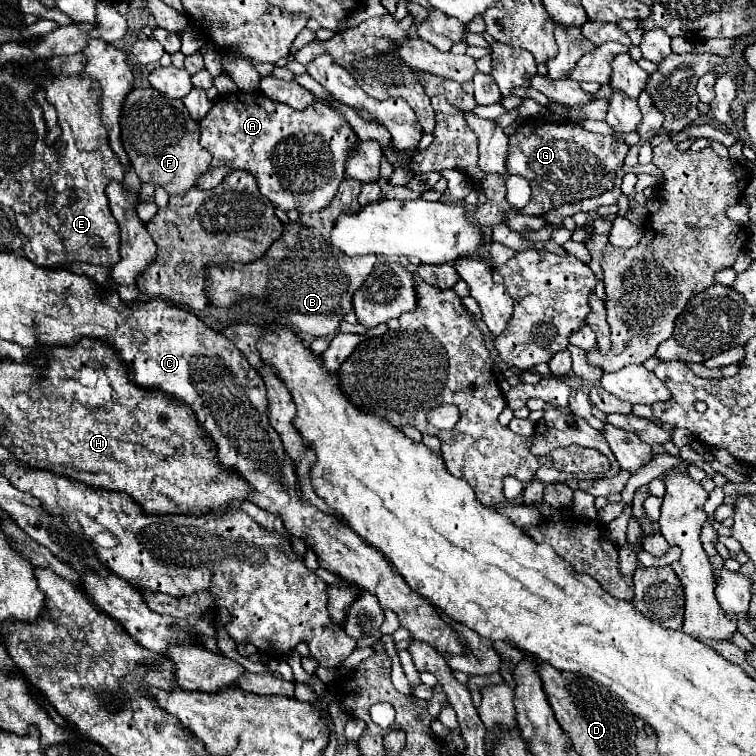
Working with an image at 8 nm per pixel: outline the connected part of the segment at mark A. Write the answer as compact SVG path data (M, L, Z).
M261 92L219 94L199 128L201 146L213 154L213 160L195 186L211 190L221 184L227 172L245 170L253 174L259 192L283 212L325 208L345 178L345 162L357 140L349 122L333 106L311 102L299 112Z

